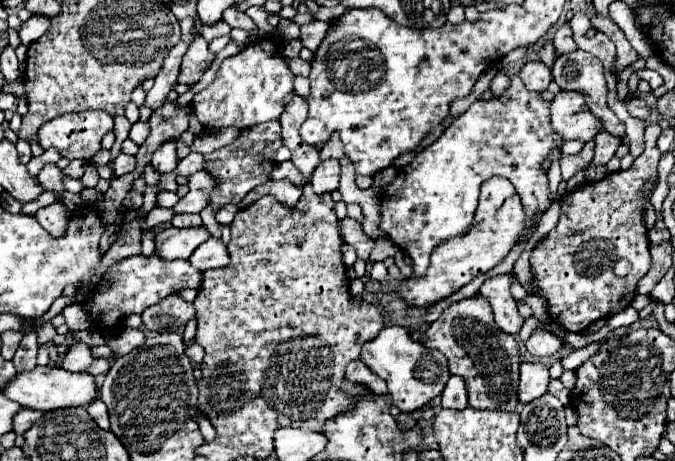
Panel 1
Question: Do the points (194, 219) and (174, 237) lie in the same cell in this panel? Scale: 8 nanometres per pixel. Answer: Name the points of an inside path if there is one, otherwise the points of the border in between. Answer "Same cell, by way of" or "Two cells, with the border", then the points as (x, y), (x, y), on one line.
Two cells, with the border (170, 225), (175, 226), (176, 228), (191, 228), (202, 225)

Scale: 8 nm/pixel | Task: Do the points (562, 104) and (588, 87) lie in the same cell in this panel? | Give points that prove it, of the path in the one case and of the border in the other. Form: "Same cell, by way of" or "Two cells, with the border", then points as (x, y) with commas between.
Two cells, with the border (562, 90), (580, 92), (585, 98), (586, 106), (588, 106), (594, 116), (599, 117), (603, 127)

